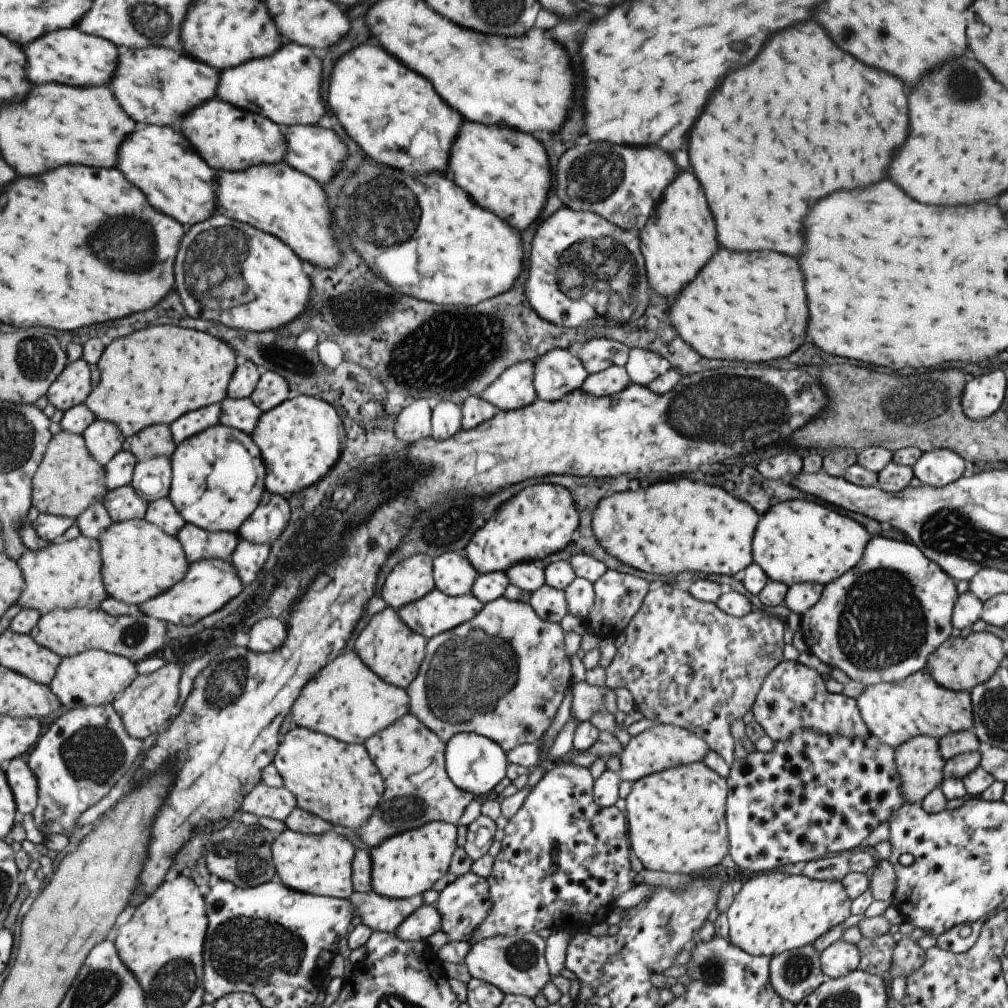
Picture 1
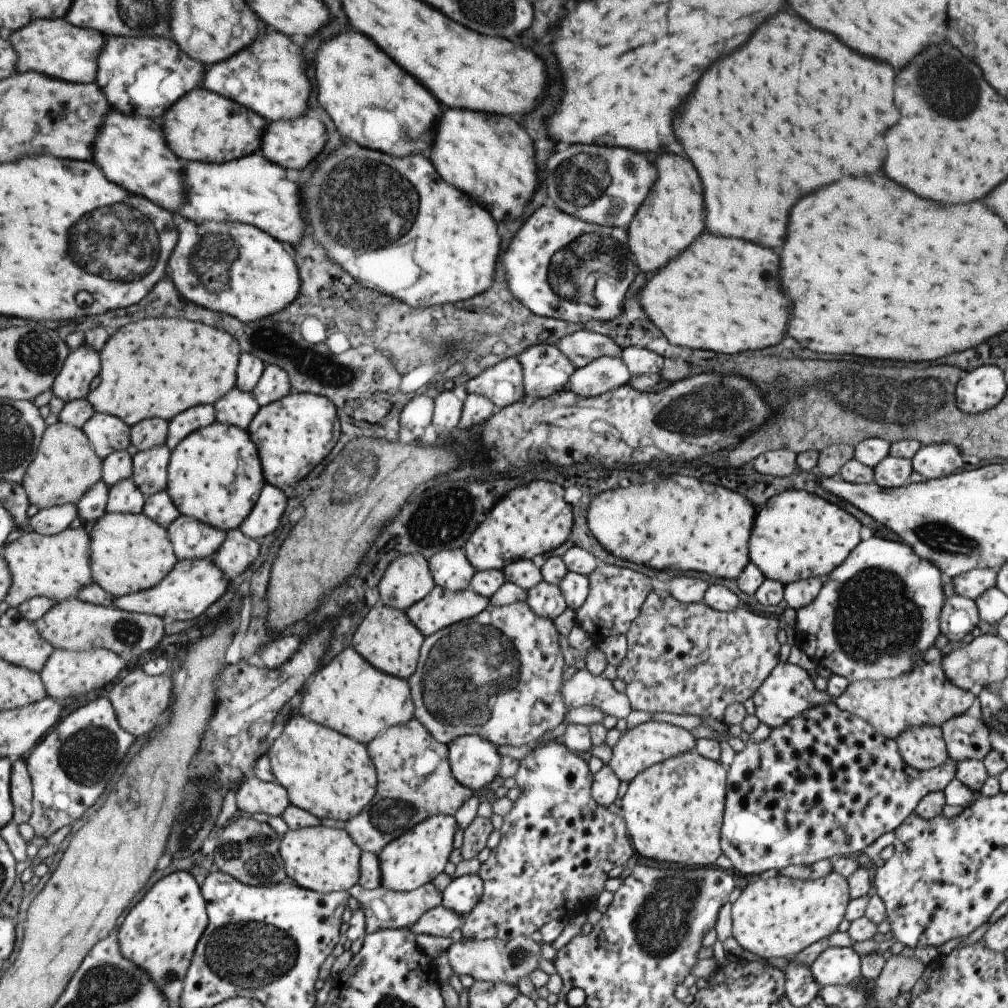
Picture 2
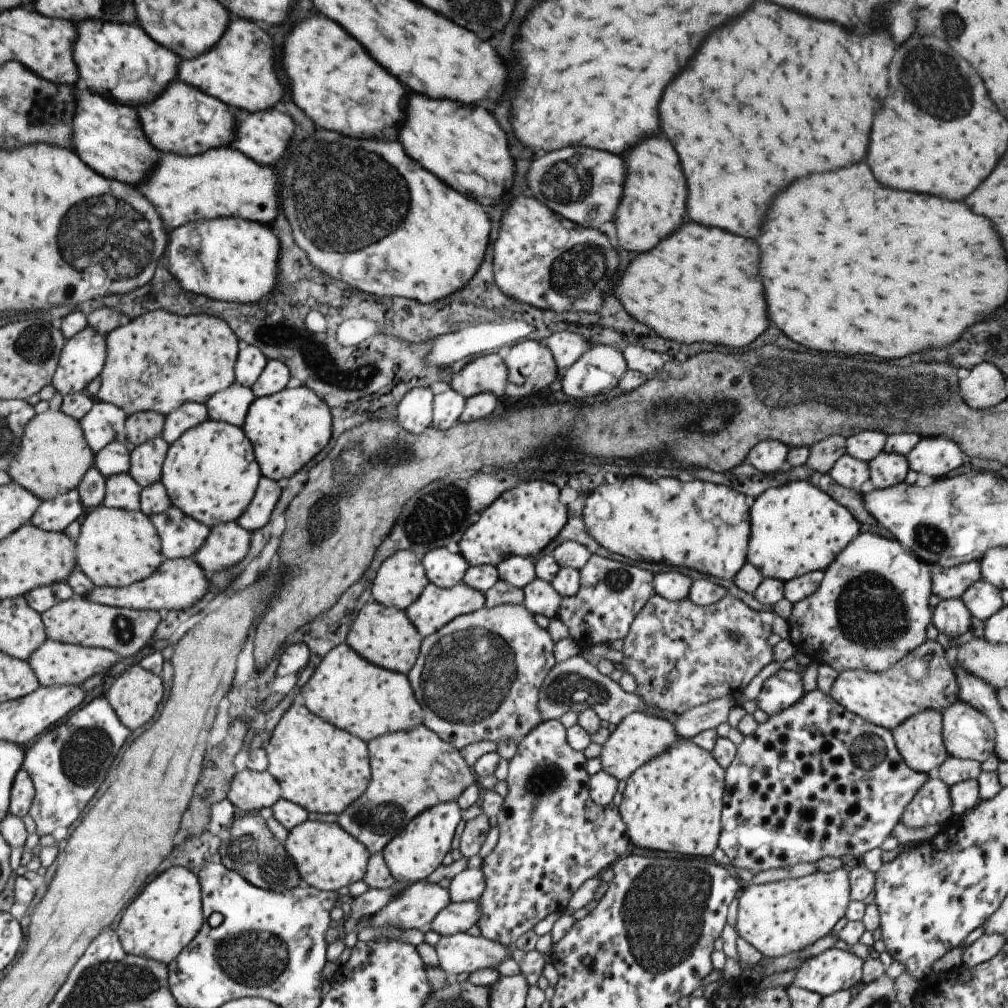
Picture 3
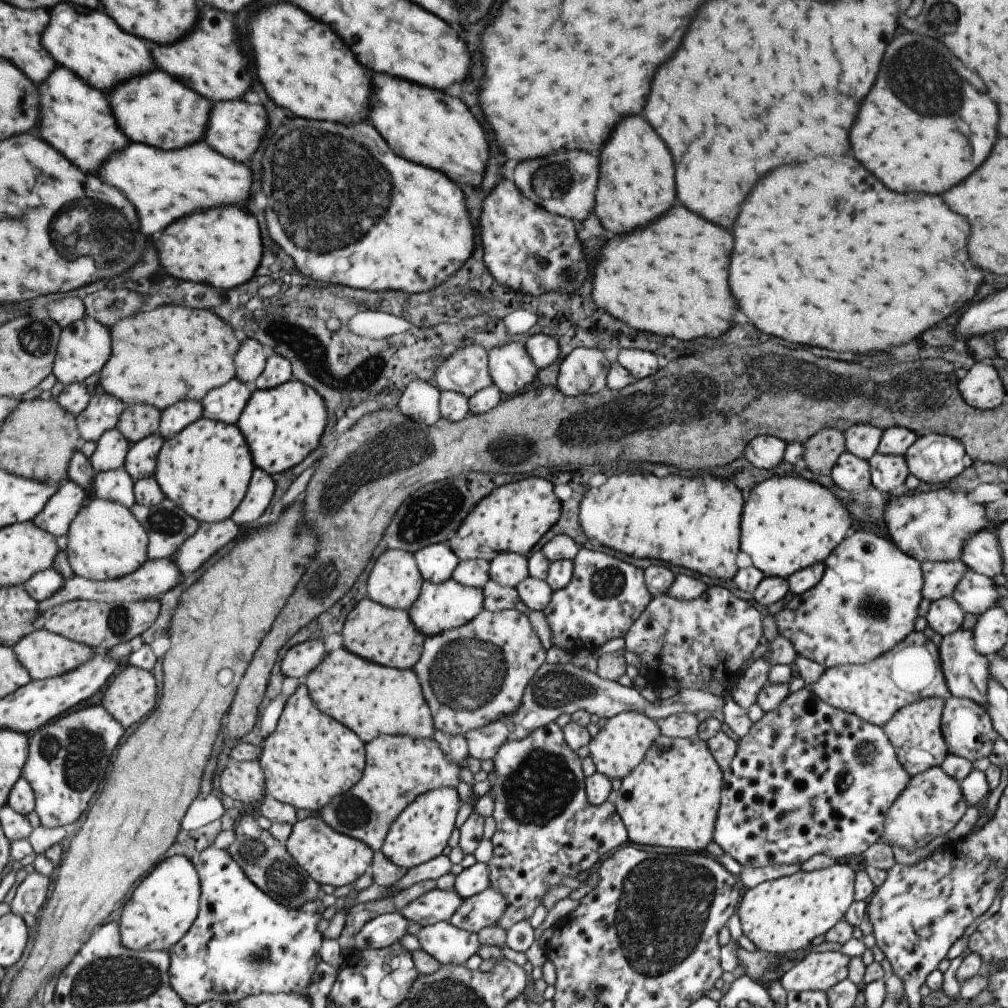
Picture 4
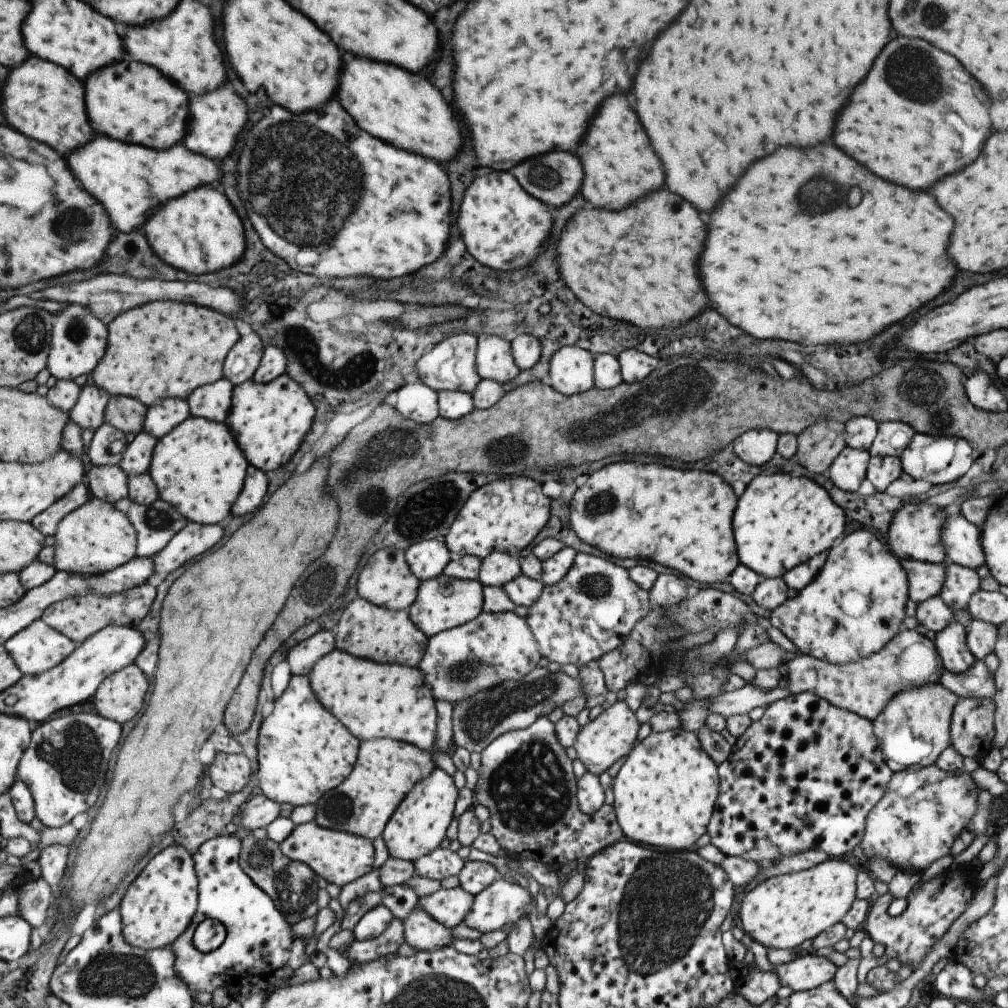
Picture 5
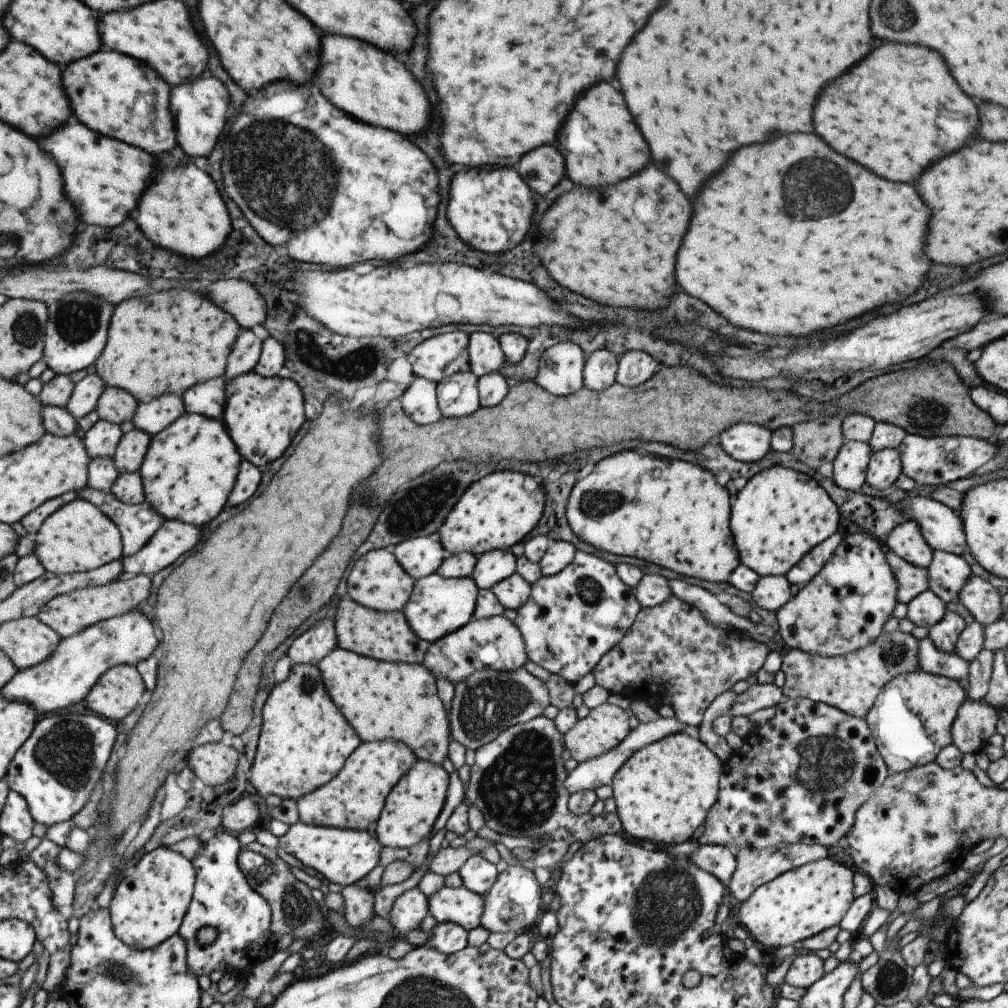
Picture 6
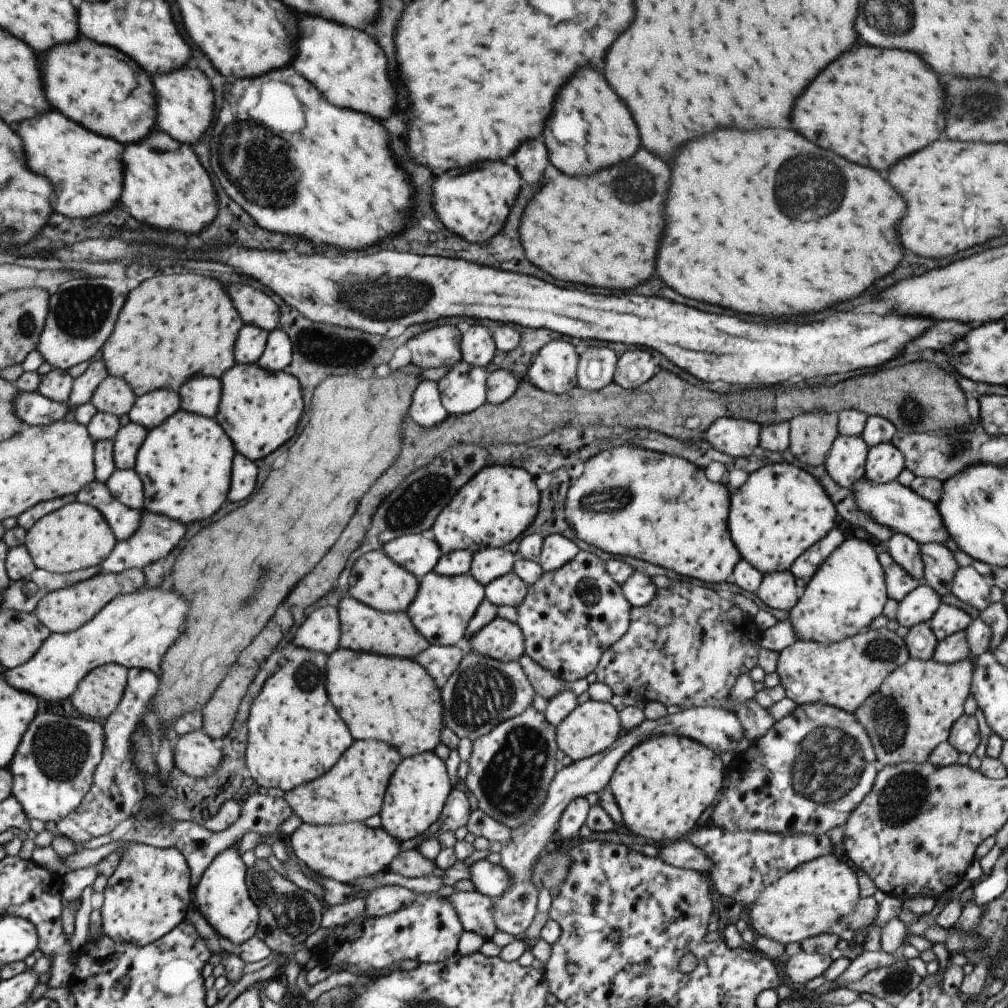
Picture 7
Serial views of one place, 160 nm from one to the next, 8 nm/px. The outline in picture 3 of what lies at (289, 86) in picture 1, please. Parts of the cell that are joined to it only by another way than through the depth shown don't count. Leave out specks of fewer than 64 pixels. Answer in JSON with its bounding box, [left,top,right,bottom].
[179,20,283,113]

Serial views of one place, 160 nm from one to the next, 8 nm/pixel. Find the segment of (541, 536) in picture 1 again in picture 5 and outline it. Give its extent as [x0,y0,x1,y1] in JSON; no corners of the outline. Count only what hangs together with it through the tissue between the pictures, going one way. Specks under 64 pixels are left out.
[443,475,550,559]

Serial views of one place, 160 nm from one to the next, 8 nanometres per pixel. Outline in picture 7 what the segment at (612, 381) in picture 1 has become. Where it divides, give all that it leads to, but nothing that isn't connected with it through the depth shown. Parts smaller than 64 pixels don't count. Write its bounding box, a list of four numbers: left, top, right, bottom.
[524,338,578,394]

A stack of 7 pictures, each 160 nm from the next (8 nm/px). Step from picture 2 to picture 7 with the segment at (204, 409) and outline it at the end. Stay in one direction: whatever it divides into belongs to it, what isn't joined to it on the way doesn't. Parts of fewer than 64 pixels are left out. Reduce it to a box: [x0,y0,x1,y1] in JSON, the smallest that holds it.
[127,389,179,431]

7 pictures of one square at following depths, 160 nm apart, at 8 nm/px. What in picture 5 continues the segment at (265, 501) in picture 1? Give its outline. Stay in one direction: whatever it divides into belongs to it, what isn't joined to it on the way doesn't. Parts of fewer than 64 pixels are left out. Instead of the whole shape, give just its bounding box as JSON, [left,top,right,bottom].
[231,465,267,516]

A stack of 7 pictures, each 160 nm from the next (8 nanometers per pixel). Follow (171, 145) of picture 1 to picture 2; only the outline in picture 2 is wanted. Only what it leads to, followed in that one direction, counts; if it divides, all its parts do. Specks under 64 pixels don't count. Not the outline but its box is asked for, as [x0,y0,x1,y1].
[95,110,183,214]

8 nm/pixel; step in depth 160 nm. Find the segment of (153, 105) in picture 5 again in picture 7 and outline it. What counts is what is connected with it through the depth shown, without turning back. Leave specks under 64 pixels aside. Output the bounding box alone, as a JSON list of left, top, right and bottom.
[41,38,157,144]

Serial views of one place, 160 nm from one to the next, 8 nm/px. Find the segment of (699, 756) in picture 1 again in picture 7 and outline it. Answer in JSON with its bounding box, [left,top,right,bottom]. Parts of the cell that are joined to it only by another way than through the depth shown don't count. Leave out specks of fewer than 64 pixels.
[554,699,621,761]

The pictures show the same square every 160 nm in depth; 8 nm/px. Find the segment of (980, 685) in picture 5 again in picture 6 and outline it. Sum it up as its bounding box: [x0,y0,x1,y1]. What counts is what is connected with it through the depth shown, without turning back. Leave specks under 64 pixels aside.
[918,637,968,692]

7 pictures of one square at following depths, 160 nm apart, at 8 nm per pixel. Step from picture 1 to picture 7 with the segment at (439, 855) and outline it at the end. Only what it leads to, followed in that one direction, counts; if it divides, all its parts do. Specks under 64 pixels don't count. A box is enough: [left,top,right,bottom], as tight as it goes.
[378,752,451,843]

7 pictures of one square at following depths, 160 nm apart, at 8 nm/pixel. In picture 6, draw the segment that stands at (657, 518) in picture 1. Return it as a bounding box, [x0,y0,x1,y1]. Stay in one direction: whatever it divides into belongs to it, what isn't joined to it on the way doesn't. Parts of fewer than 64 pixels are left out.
[564,450,740,582]

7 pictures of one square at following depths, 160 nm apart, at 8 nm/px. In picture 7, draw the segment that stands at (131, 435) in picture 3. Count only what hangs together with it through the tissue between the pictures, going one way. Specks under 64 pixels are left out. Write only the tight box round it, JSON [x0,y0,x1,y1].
[90,375,134,417]

